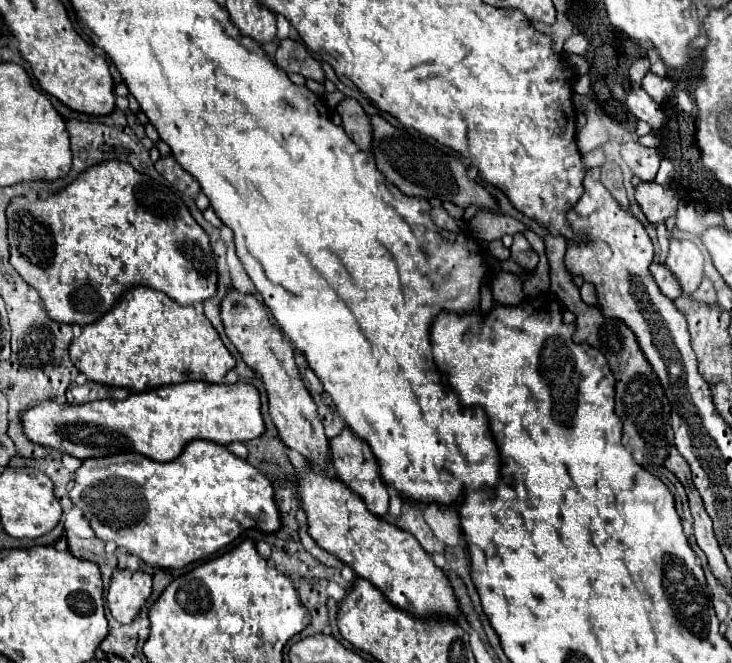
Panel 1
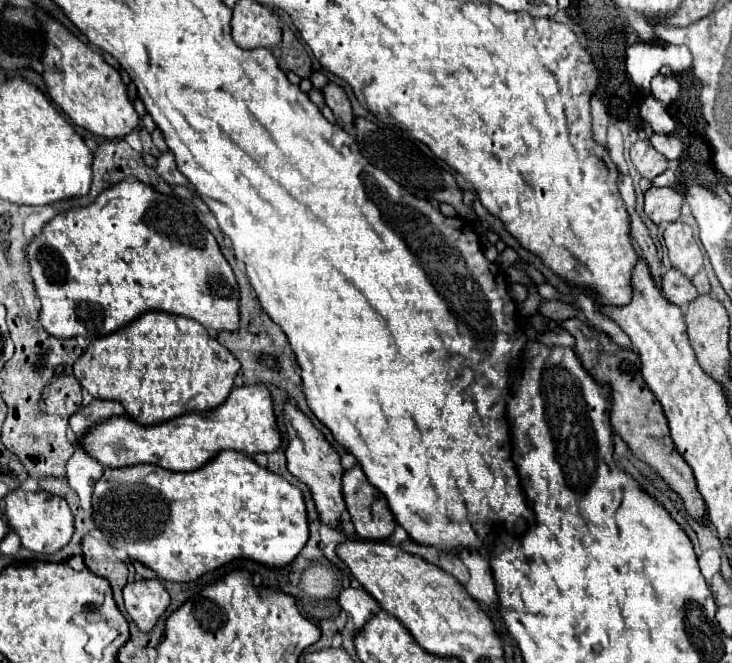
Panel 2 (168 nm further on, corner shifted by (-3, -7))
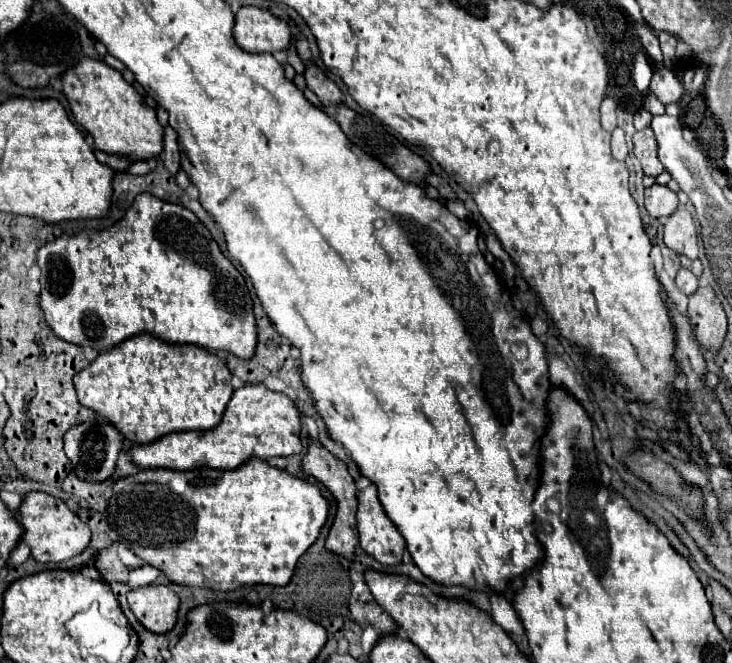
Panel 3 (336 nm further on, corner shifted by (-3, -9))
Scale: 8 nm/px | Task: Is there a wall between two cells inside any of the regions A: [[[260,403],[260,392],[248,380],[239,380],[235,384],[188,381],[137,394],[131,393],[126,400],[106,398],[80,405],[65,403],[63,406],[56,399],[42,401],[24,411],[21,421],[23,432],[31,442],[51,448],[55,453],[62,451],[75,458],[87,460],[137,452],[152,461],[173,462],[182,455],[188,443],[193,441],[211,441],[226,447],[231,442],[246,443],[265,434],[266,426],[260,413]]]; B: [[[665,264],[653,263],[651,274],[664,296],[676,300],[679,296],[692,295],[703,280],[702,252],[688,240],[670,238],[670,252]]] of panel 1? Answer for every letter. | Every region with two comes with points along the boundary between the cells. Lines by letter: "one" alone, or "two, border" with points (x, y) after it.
A: one
B: two, border (665, 263), (677, 279), (683, 294)

